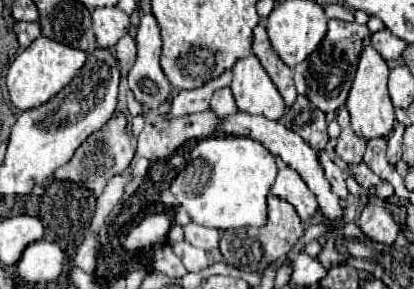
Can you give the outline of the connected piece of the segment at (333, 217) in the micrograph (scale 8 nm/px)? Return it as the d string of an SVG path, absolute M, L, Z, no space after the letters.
M237 112L233 116L227 116L223 118L223 126L221 126L227 134L237 134L237 136L247 136L247 138L253 138L257 142L261 142L273 156L281 158L287 166L291 166L293 170L299 172L299 176L305 180L305 184L309 186L309 190L317 196L317 202L319 202L319 210L323 214L323 218L327 222L333 222L333 224L341 224L343 222L343 206L341 206L341 200L339 196L333 194L331 190L331 184L323 172L323 166L319 162L319 152L313 150L299 134L287 130L283 124L275 122L275 120L267 120L263 116L251 116L251 114L245 114L245 112Z

